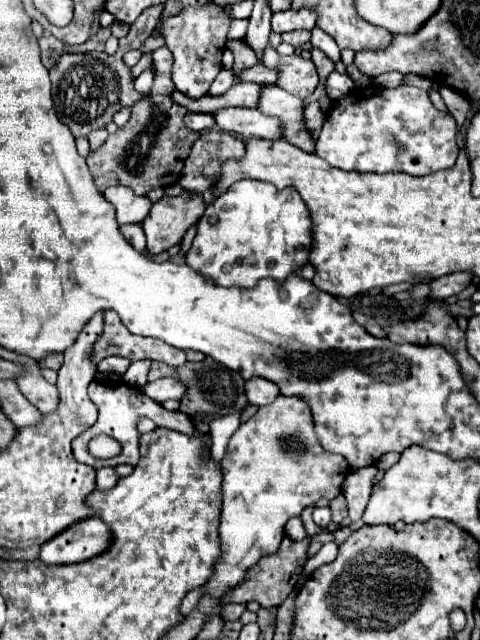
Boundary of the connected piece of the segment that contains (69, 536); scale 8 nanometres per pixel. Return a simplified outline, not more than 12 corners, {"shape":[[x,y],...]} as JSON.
{"shape":[[91,517],[41,545],[45,565],[89,561],[113,533]]}

